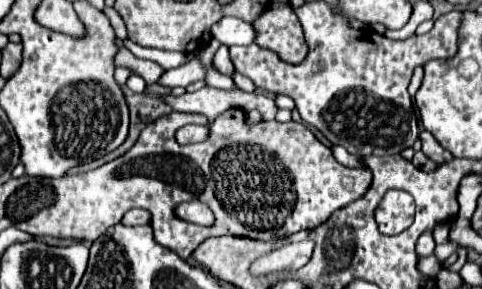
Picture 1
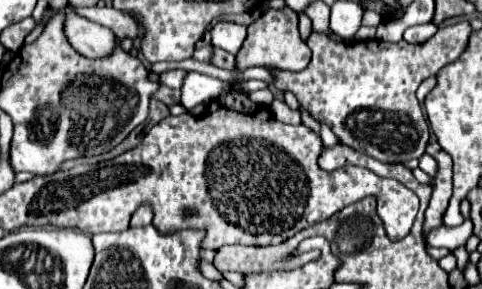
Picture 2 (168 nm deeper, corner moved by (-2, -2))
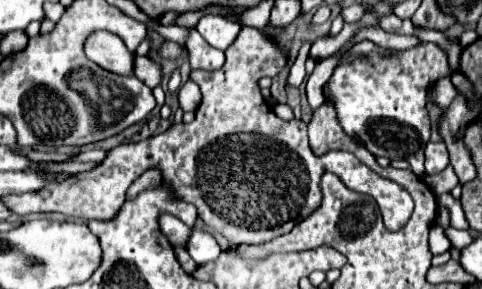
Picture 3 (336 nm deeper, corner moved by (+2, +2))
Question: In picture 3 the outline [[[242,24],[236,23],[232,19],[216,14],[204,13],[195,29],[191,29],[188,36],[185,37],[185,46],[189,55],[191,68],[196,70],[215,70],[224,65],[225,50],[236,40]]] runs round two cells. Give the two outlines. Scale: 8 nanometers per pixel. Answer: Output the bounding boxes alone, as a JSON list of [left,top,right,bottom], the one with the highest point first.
[[195,13,242,51],[185,29,225,70]]

